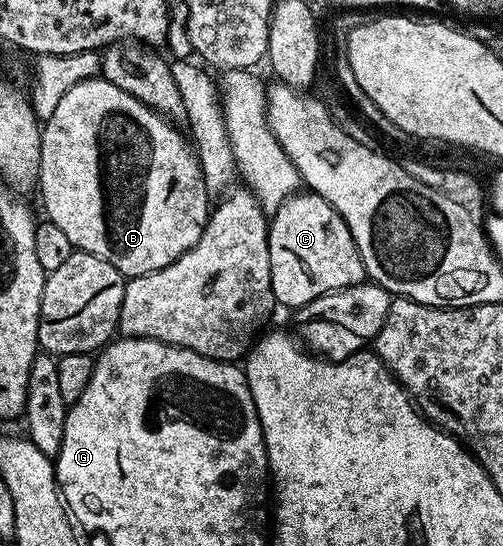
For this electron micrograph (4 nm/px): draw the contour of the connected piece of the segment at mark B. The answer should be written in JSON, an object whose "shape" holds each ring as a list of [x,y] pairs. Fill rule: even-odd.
{"shape":[[[102,78],[83,80],[70,86],[57,103],[56,110],[42,125],[42,140],[40,142],[40,170],[37,181],[37,192],[43,195],[43,208],[46,219],[51,220],[69,238],[72,249],[88,252],[105,262],[109,262],[125,278],[144,276],[150,272],[169,266],[181,254],[185,254],[201,238],[207,225],[209,215],[209,197],[207,187],[201,174],[199,159],[195,157],[195,149],[189,143],[188,137],[179,133],[180,129],[172,124],[160,112],[154,112],[145,102],[133,98],[133,94],[125,94],[121,86],[113,86],[113,82]]]}

